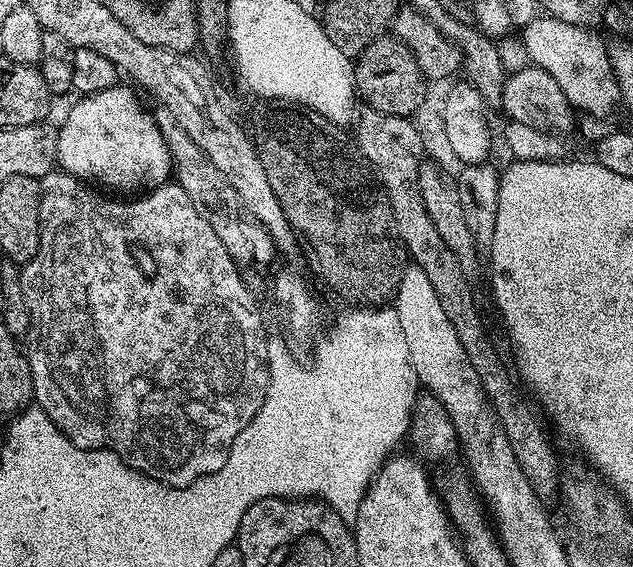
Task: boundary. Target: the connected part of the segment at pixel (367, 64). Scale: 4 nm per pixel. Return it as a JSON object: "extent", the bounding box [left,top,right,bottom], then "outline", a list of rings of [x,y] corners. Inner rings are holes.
{"extent":[354,37,428,116],"outline":[[[379,37],[357,56],[354,68],[354,90],[357,98],[373,111],[385,115],[413,116],[413,111],[426,99],[428,80],[422,74],[414,54],[397,38]]]}

